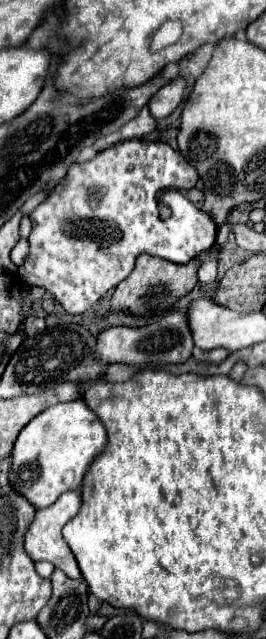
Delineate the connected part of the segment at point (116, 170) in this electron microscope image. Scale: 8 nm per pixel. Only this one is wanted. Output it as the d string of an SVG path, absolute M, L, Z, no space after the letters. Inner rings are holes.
M123 140L97 152L87 162L71 164L67 176L49 192L47 200L41 202L31 214L33 230L29 234L29 254L19 268L23 282L31 286L41 286L53 294L69 314L83 314L89 310L107 290L115 288L123 278L127 278L135 266L139 254L147 252L177 264L187 264L201 252L207 252L215 244L217 226L199 208L187 210L187 218L159 218L159 196L169 190L186 191L197 184L197 172L185 158L165 142L145 142L145 140Z

